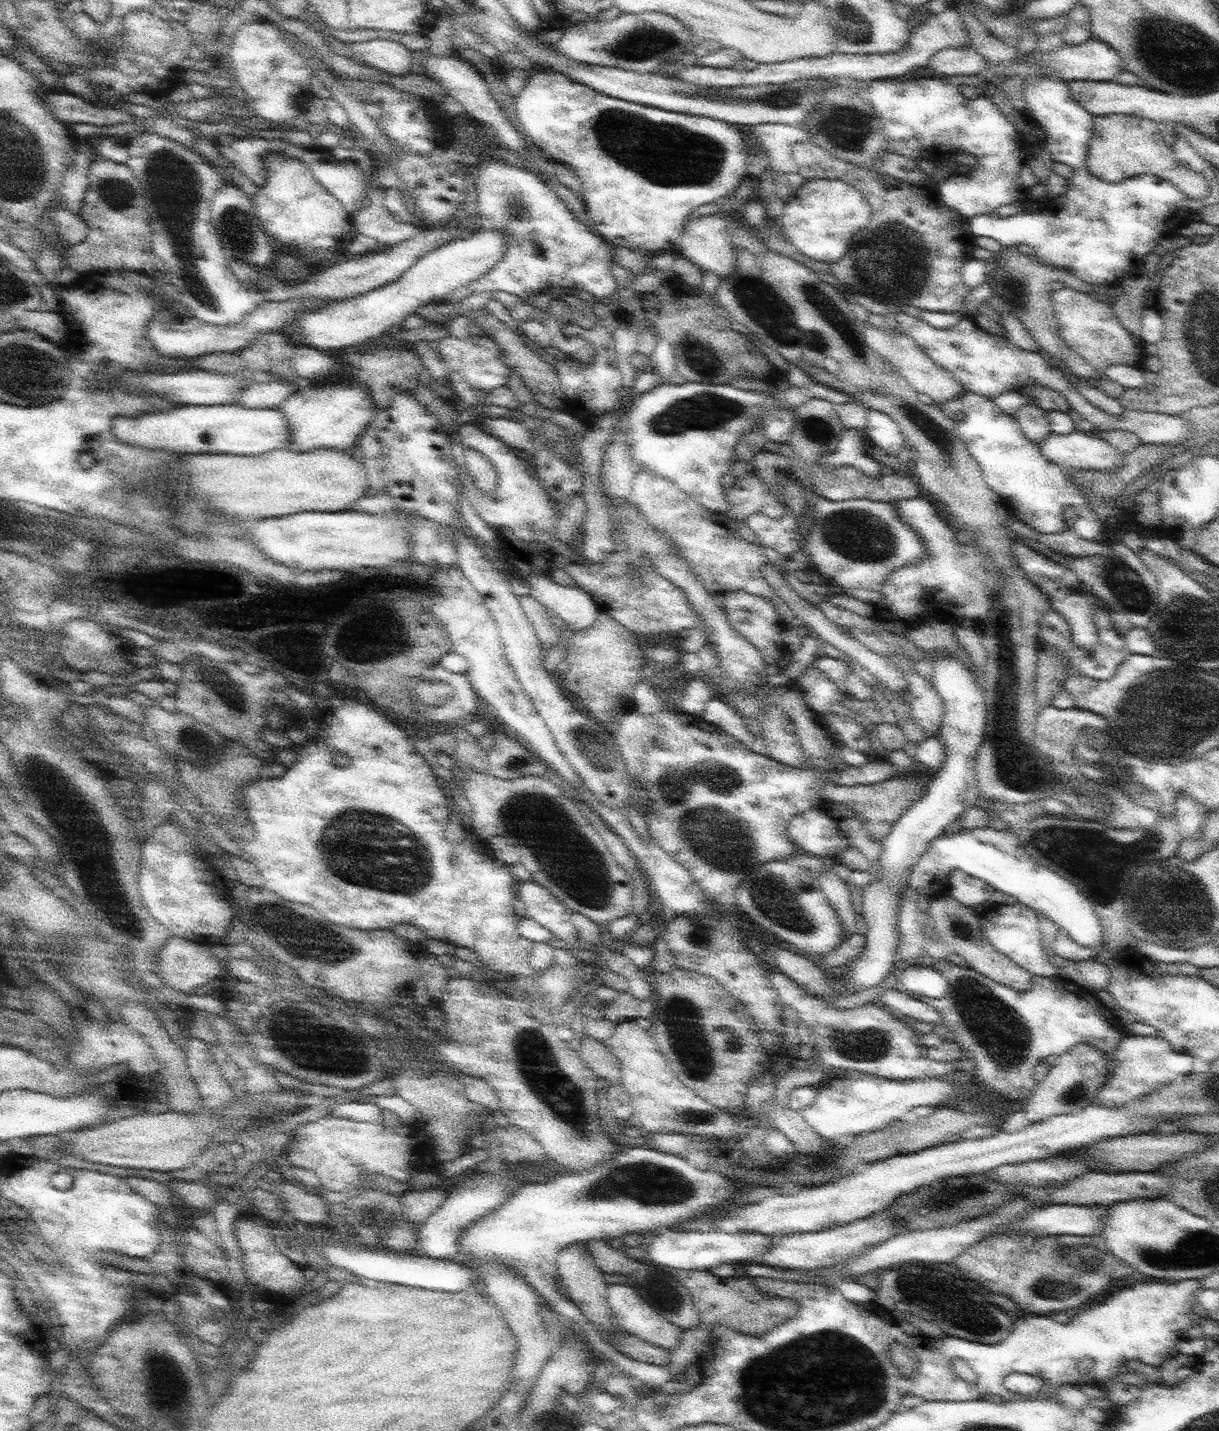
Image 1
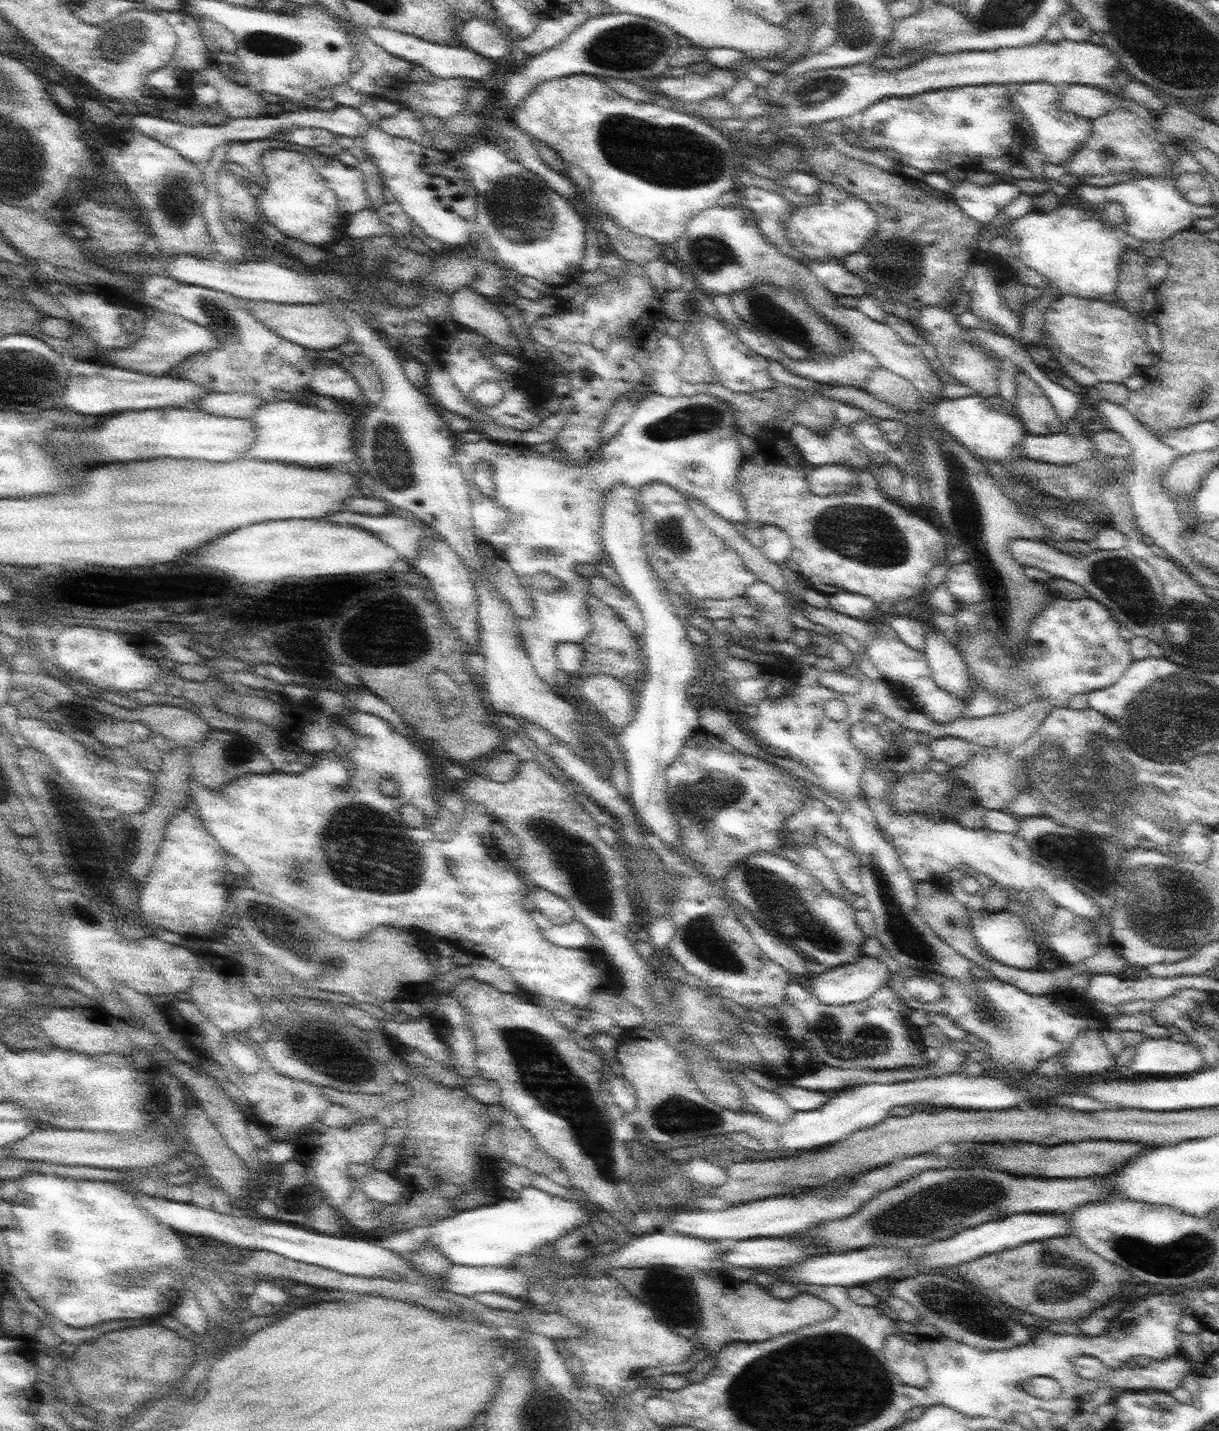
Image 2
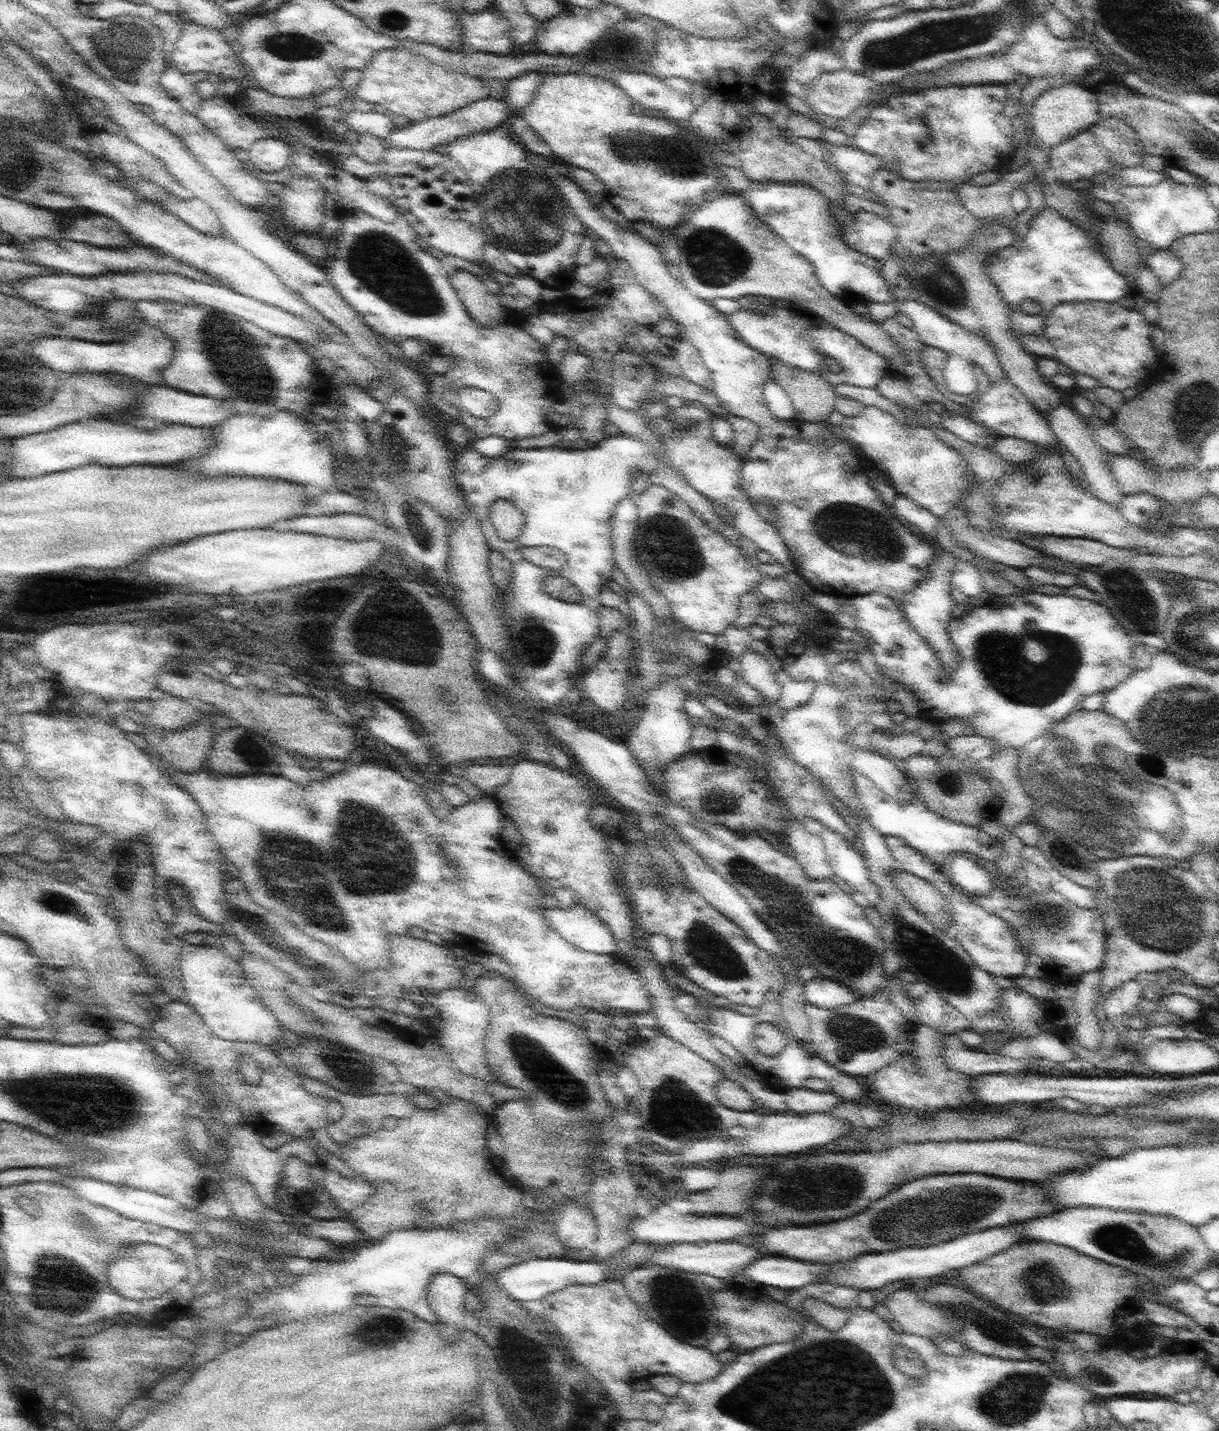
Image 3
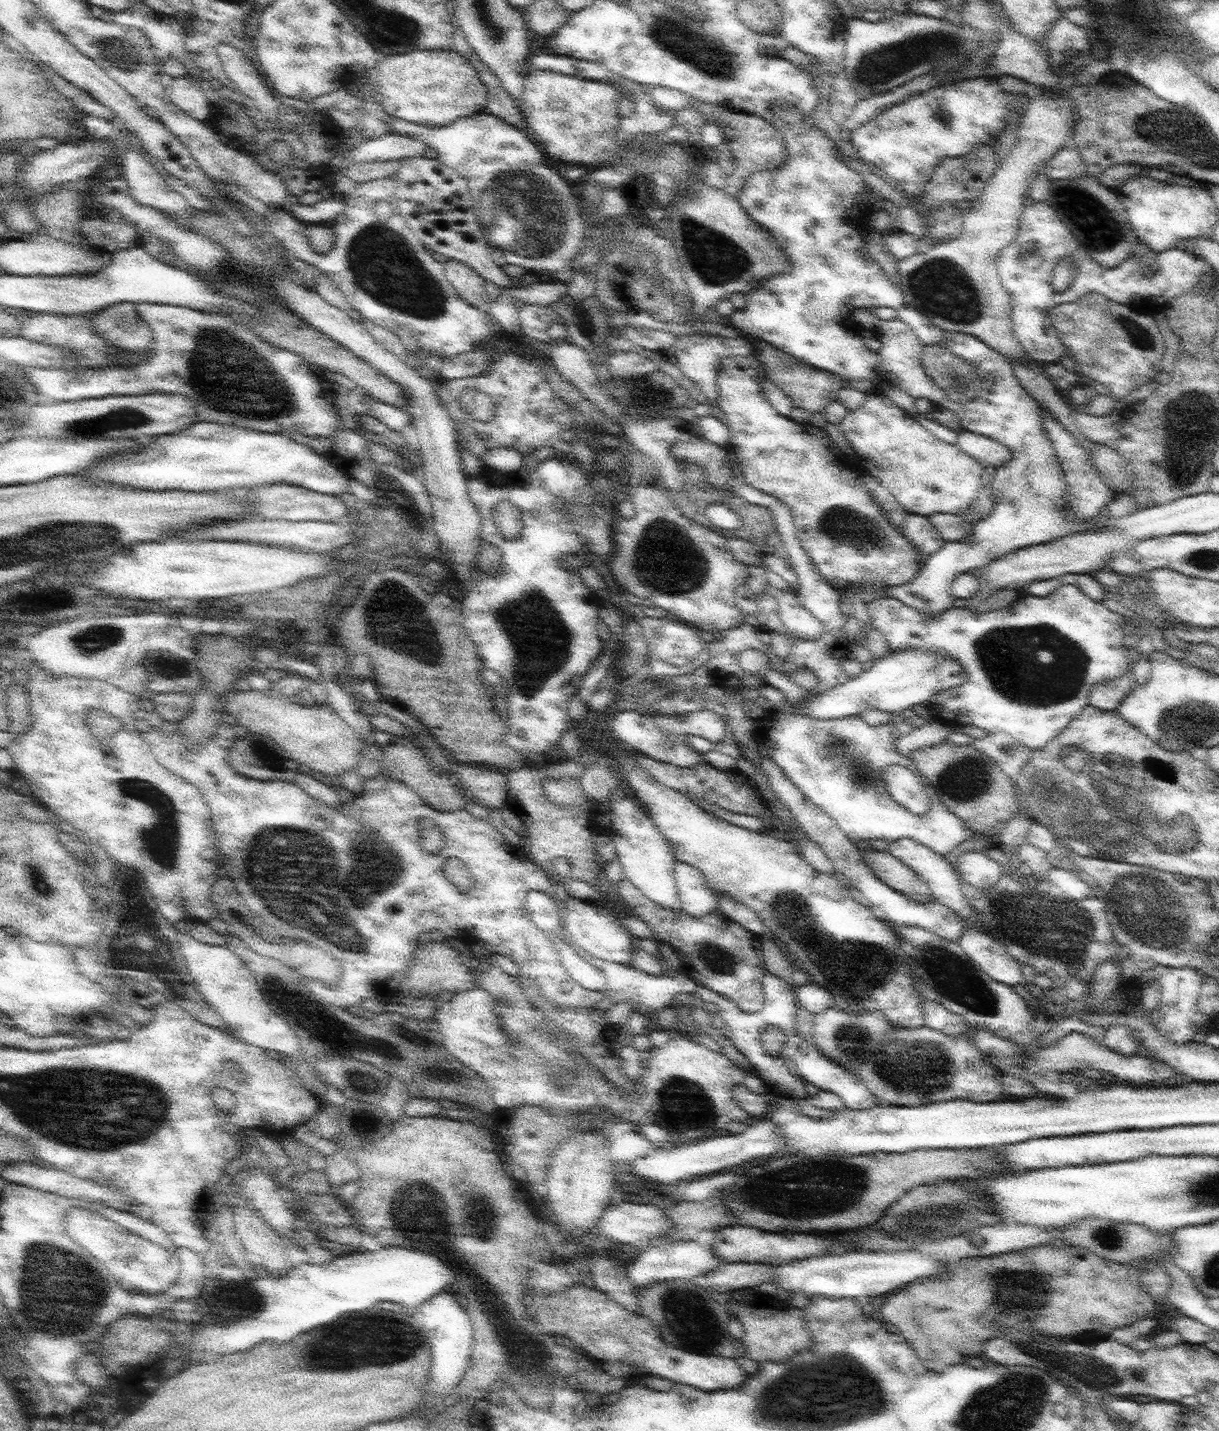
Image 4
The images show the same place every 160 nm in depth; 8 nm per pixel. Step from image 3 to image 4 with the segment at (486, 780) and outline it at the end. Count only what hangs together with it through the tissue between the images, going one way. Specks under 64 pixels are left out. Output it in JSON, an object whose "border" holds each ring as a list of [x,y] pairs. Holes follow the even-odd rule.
{"border":[[[466,768],[457,781],[469,797],[480,805],[502,808],[508,796],[507,776],[502,772],[490,772],[486,769]]]}

